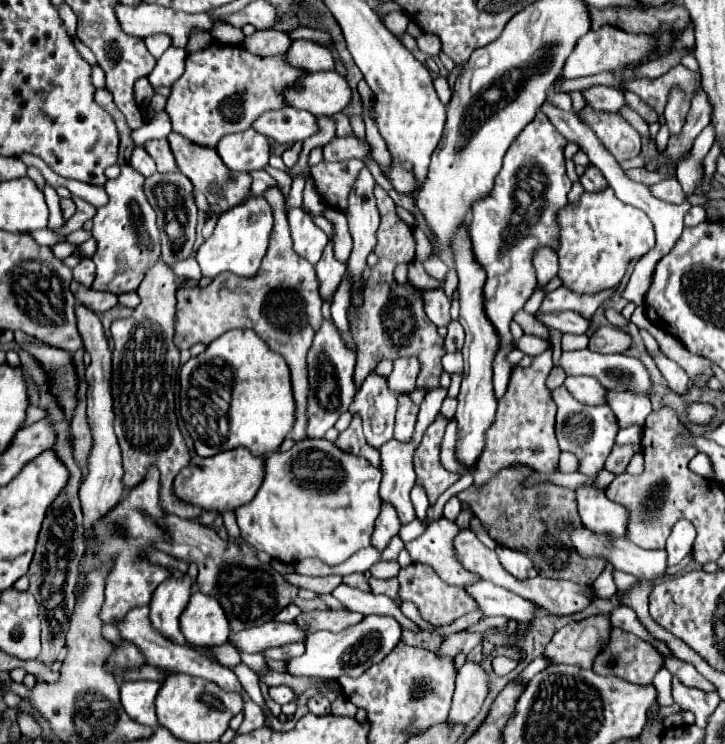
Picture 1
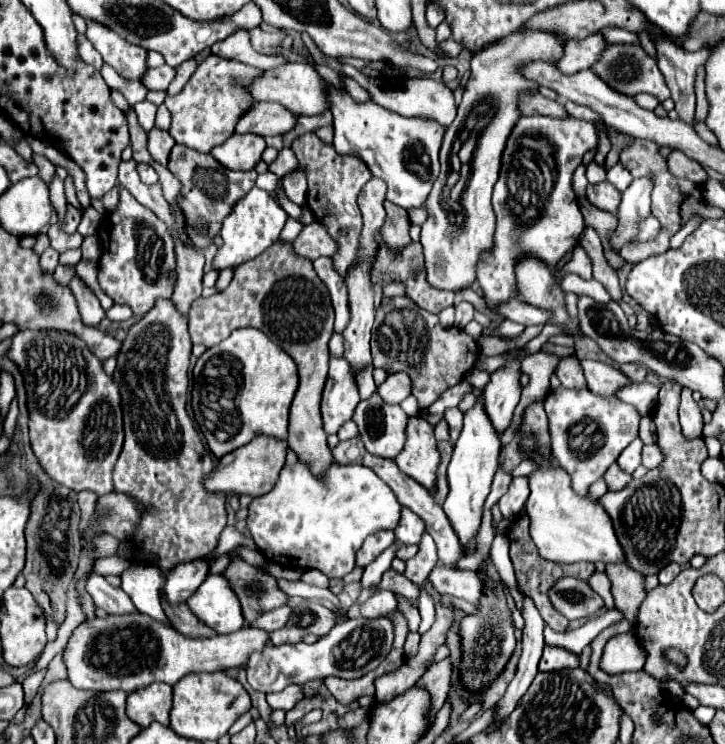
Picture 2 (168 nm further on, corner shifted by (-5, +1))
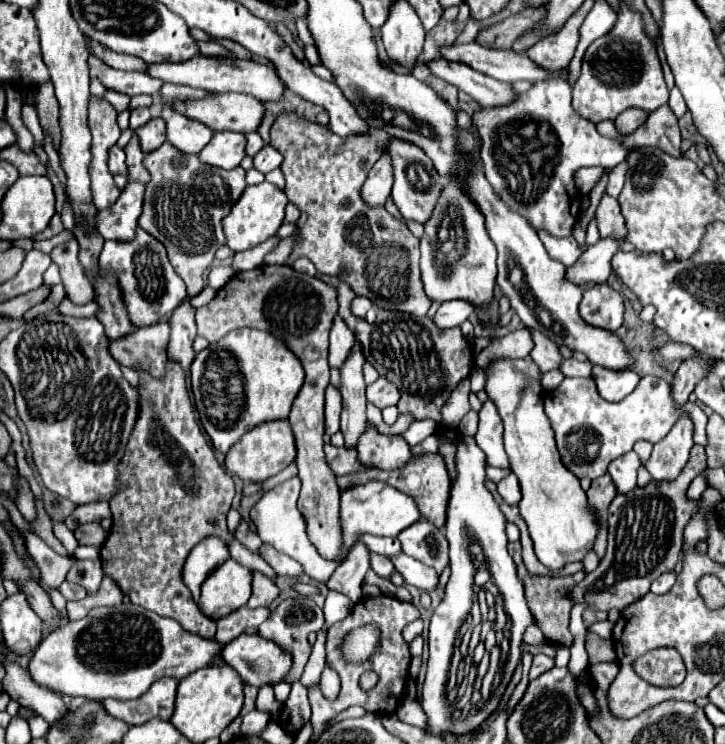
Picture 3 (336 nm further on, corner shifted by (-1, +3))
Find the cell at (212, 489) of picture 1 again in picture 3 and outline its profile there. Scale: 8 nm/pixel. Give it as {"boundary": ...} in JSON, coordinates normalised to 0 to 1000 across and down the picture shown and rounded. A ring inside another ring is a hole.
{"boundary":[[[397,566],[367,569],[342,579],[312,609],[312,633],[320,638],[328,638],[334,647],[342,647],[342,649],[361,649],[370,641],[378,641],[389,630],[394,630],[406,620],[406,614],[408,614],[408,598],[406,598],[406,587],[403,587]]]}

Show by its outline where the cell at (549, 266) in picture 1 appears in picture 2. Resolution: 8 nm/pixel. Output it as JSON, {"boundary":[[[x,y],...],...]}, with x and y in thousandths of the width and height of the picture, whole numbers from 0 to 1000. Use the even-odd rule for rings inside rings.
{"boundary":[[[794,335],[792,343],[789,343],[789,351],[778,356],[775,367],[794,367],[794,370],[800,370],[803,375],[814,376],[818,372],[817,356],[814,356],[814,353],[817,353],[817,351],[814,351],[811,340],[808,340],[806,335]]]}

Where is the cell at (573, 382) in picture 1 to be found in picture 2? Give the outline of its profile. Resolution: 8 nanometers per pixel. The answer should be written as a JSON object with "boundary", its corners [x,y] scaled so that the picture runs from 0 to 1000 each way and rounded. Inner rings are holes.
{"boundary":[[[781,480],[781,485],[770,488],[770,496],[764,501],[775,512],[778,520],[786,520],[786,523],[806,523],[808,520],[797,480]]]}

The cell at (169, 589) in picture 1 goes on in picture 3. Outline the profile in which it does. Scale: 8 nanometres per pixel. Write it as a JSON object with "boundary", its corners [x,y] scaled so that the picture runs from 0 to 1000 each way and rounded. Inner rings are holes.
{"boundary":[[[284,722],[284,727],[279,724],[262,741],[262,746],[257,749],[254,765],[251,765],[251,781],[257,784],[257,789],[262,792],[268,805],[273,805],[273,800],[276,800],[276,786],[281,784],[281,778],[298,762],[303,762],[312,751],[317,751],[314,735],[301,722]]]}

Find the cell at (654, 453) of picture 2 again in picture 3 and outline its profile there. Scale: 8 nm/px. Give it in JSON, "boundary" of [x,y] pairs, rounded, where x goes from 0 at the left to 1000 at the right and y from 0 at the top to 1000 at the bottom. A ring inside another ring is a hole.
{"boundary":[[[941,555],[938,563],[930,569],[924,582],[908,593],[899,603],[897,617],[888,622],[899,644],[932,644],[932,638],[941,633],[941,628],[949,622],[954,593],[957,569],[949,555]]]}

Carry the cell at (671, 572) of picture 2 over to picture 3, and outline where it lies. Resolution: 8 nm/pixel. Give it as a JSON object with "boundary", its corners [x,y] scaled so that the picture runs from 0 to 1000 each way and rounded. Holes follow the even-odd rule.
{"boundary":[[[921,767],[921,770],[913,770],[902,784],[899,784],[899,789],[897,789],[897,794],[899,797],[919,797],[919,794],[924,794],[924,789],[930,786],[930,781],[932,781],[932,770],[930,767]]]}

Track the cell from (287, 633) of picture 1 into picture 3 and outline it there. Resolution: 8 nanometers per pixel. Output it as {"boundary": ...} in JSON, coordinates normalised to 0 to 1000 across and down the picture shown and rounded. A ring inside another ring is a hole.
{"boundary":[[[168,810],[166,816],[132,816],[119,829],[108,835],[94,835],[88,843],[72,848],[50,872],[41,888],[41,907],[50,918],[66,921],[74,929],[99,937],[119,937],[119,940],[188,940],[207,926],[215,913],[237,910],[254,913],[257,907],[287,897],[298,880],[303,880],[309,864],[298,859],[284,859],[257,848],[246,835],[212,827],[199,816]]]}

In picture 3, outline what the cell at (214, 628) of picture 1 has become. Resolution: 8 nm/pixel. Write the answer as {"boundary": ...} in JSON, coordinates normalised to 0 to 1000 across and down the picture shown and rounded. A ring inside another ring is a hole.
{"boundary":[[[314,751],[306,757],[306,762],[298,762],[290,776],[279,786],[273,816],[276,821],[292,832],[301,835],[320,821],[339,813],[345,802],[345,765],[334,762],[328,754]]]}

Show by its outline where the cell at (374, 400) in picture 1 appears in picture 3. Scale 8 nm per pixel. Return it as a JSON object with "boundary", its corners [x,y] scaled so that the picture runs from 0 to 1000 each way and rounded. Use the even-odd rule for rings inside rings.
{"boundary":[[[510,566],[497,585],[491,603],[499,622],[532,633],[549,630],[560,622],[560,617],[566,617],[566,598],[557,593],[554,585],[527,585]]]}

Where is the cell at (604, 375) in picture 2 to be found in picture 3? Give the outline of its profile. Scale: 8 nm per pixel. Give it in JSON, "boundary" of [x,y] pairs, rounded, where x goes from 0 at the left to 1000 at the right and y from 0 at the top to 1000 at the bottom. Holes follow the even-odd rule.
{"boundary":[[[778,483],[772,499],[781,507],[817,507],[817,488],[814,485],[794,485],[794,483]]]}

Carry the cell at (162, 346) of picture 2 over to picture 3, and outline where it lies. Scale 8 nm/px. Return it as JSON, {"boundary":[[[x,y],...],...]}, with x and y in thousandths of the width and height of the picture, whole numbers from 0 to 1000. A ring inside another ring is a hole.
{"boundary":[[[229,485],[226,507],[215,509],[201,496],[185,493],[193,507],[193,517],[185,520],[190,526],[190,566],[174,598],[174,609],[163,622],[163,663],[152,671],[157,706],[146,730],[138,738],[143,773],[152,773],[166,792],[179,802],[185,813],[193,813],[204,821],[218,824],[221,829],[234,829],[251,837],[257,848],[268,848],[270,853],[295,856],[298,837],[276,824],[262,794],[248,778],[251,757],[257,746],[273,733],[273,727],[295,719],[306,724],[312,733],[320,730],[320,719],[312,711],[312,690],[317,684],[323,668],[323,647],[309,636],[303,622],[298,620],[281,582],[276,582],[276,571],[270,569],[268,547],[262,542],[257,501],[243,485]]]}

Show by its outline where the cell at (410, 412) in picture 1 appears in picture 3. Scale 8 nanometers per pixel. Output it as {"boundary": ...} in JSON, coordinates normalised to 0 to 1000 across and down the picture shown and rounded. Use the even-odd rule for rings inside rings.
{"boundary":[[[582,609],[582,612],[571,612],[568,617],[563,617],[563,622],[552,630],[543,630],[543,633],[519,633],[519,638],[508,638],[505,636],[491,636],[491,638],[474,638],[469,641],[466,647],[466,655],[474,657],[474,655],[483,655],[483,652],[491,652],[491,649],[499,649],[505,644],[524,644],[541,655],[546,655],[549,660],[557,660],[560,665],[566,665],[577,684],[579,684],[579,692],[599,703],[601,708],[612,708],[615,703],[615,671],[621,665],[621,636],[618,636],[618,628],[612,622],[612,614],[607,609]]]}

